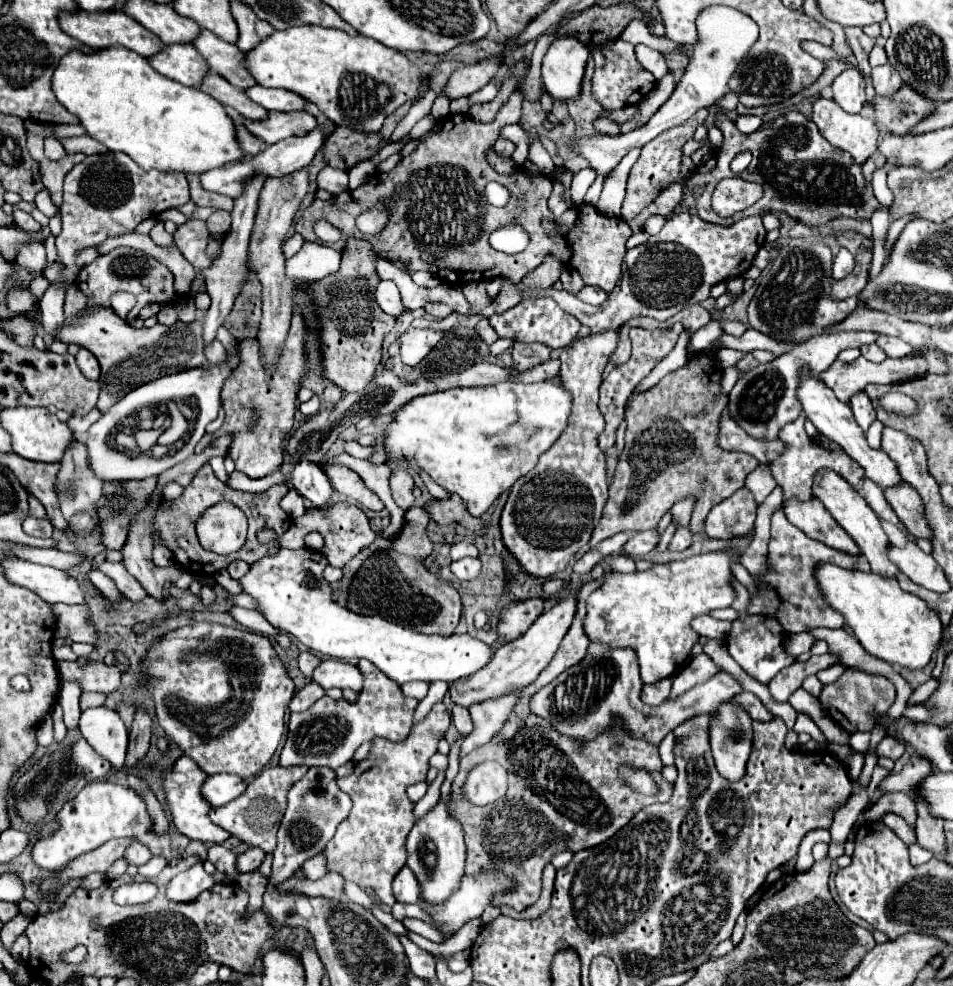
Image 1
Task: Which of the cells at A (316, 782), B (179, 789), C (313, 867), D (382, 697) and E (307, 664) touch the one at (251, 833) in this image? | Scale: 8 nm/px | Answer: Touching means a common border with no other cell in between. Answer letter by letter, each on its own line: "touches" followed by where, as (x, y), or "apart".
A: touches (285, 809)
B: touches (217, 824)
C: apart
D: touches (293, 765)
E: apart

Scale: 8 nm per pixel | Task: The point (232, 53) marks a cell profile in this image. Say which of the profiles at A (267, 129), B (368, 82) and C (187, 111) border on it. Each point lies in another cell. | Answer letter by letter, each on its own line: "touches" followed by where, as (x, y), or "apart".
A: apart
B: touches (249, 70)
C: apart

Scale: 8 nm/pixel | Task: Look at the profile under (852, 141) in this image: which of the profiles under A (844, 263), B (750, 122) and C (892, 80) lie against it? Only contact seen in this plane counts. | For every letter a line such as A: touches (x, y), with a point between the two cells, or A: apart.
A: apart
B: apart
C: apart

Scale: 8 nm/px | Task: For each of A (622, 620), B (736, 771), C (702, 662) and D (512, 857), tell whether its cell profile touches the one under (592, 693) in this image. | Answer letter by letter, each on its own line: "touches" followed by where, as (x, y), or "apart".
A: touches (623, 648)
B: touches (719, 704)
C: touches (695, 685)
D: touches (597, 736)

